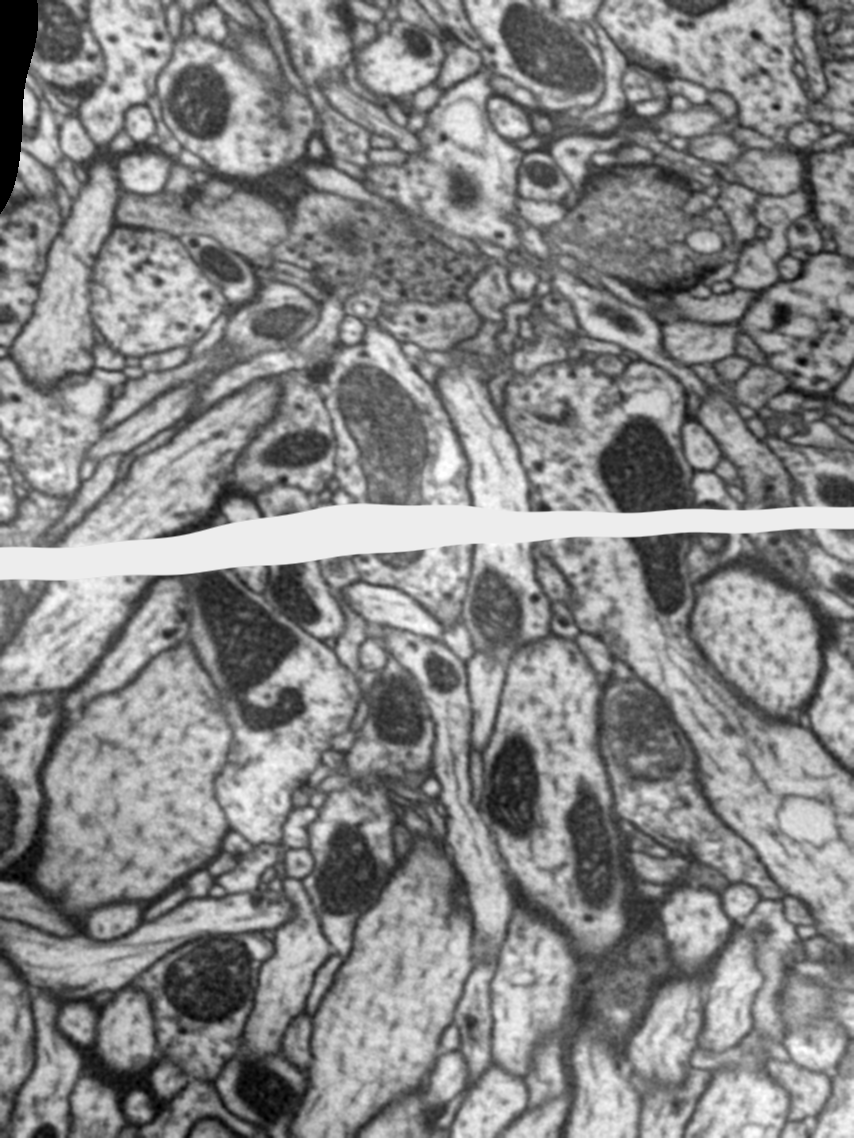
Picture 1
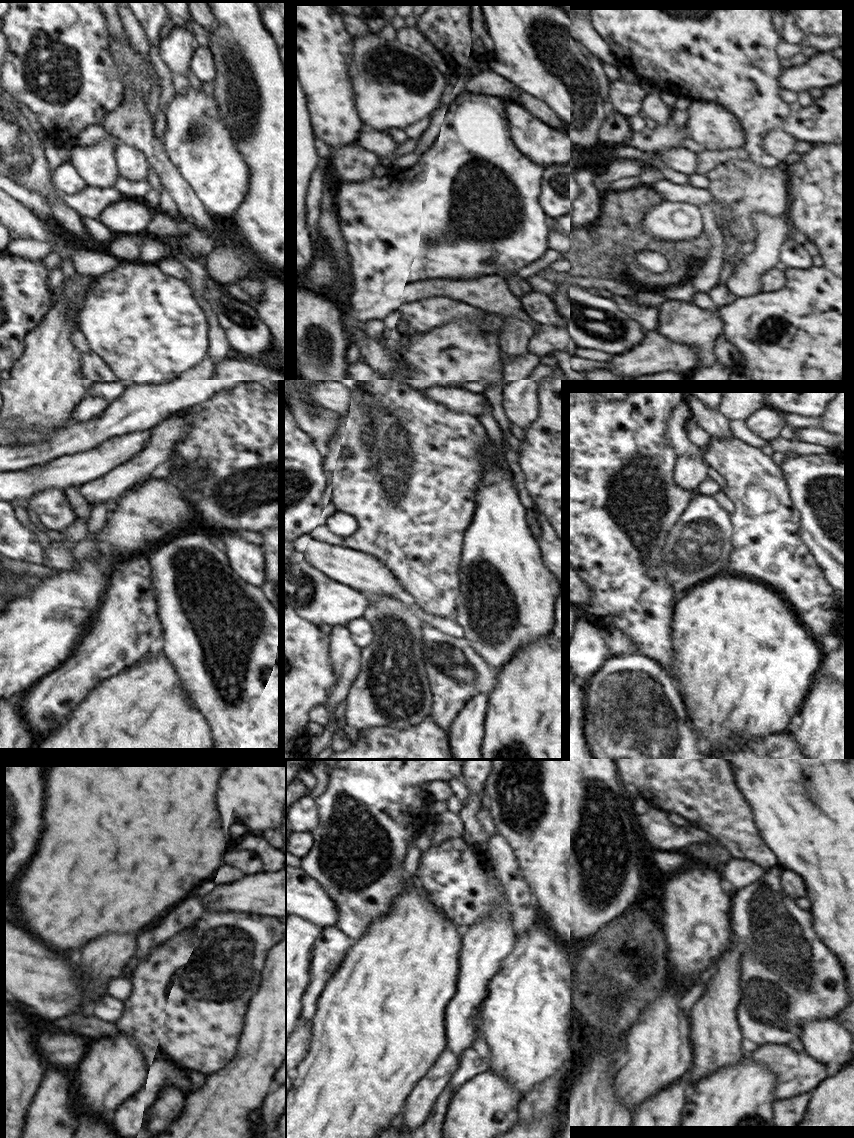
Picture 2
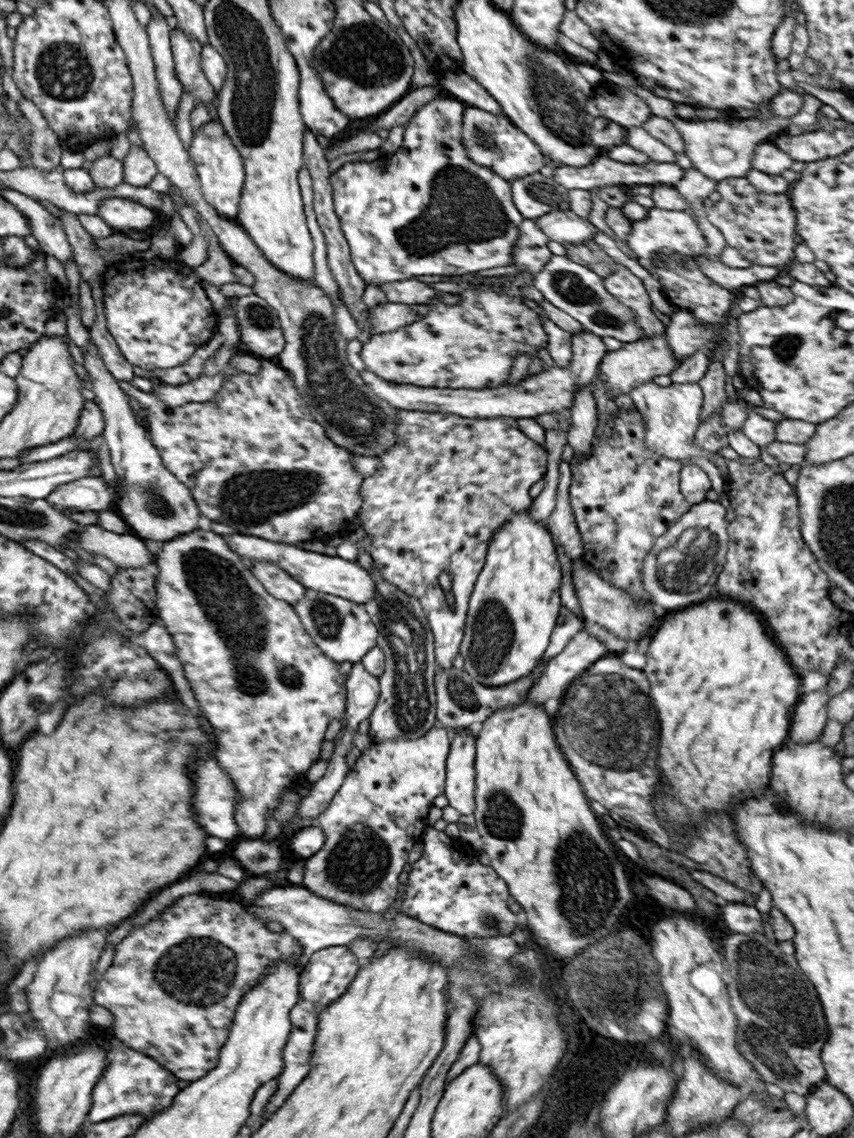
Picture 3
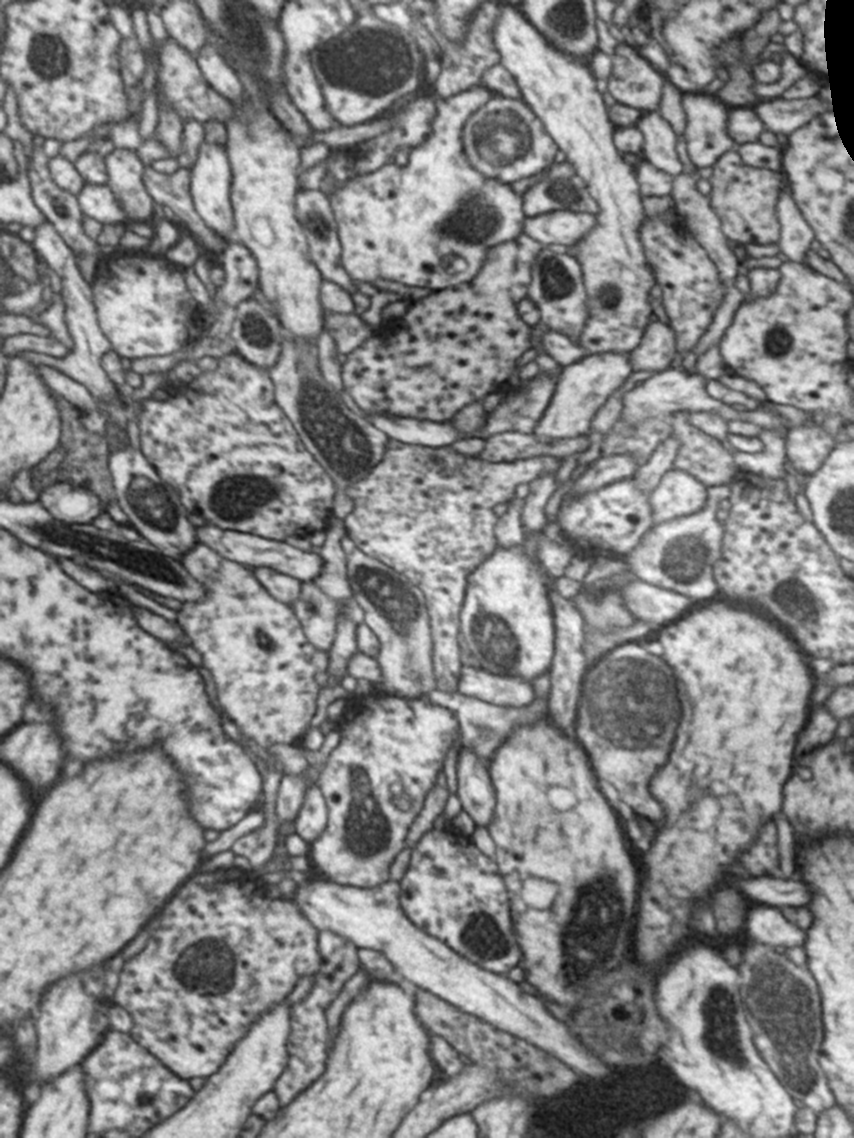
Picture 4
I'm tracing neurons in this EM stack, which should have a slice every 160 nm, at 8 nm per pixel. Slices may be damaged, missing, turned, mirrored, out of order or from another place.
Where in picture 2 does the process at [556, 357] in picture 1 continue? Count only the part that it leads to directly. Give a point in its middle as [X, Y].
[520, 397]

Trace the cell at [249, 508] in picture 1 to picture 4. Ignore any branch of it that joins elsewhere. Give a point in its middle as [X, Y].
[286, 588]

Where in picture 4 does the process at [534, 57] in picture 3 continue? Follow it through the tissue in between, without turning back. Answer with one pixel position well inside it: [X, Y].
[561, 90]

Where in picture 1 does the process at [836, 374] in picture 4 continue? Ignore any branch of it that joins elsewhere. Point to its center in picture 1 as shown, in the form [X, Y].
[811, 329]

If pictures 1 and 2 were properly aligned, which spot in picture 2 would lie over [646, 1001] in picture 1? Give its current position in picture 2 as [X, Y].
[649, 967]

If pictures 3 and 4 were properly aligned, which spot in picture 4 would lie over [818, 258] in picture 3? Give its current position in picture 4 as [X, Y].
[811, 233]

